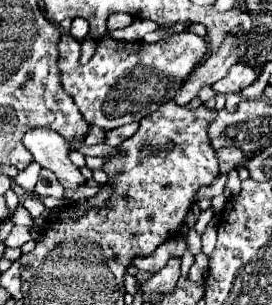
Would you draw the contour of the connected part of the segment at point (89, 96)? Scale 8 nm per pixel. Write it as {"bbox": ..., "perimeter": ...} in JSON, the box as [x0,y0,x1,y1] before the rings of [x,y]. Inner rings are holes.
{"bbox":[58,32,208,130],"perimeter":[[[182,32],[170,38],[162,38],[154,44],[146,44],[144,40],[136,40],[136,42],[118,42],[112,40],[108,36],[98,40],[98,50],[96,54],[90,58],[88,64],[80,64],[80,42],[76,38],[72,38],[70,34],[62,34],[60,42],[58,42],[58,70],[60,70],[60,84],[64,88],[66,94],[72,96],[74,104],[78,106],[80,114],[84,116],[84,120],[92,126],[98,126],[102,130],[112,130],[130,122],[140,122],[142,118],[150,116],[160,104],[164,104],[166,100],[170,100],[170,90],[172,90],[172,98],[174,94],[180,90],[180,86],[184,84],[184,80],[190,78],[190,74],[194,72],[194,68],[206,58],[208,54],[208,44],[204,38],[192,34],[192,32]]]}

